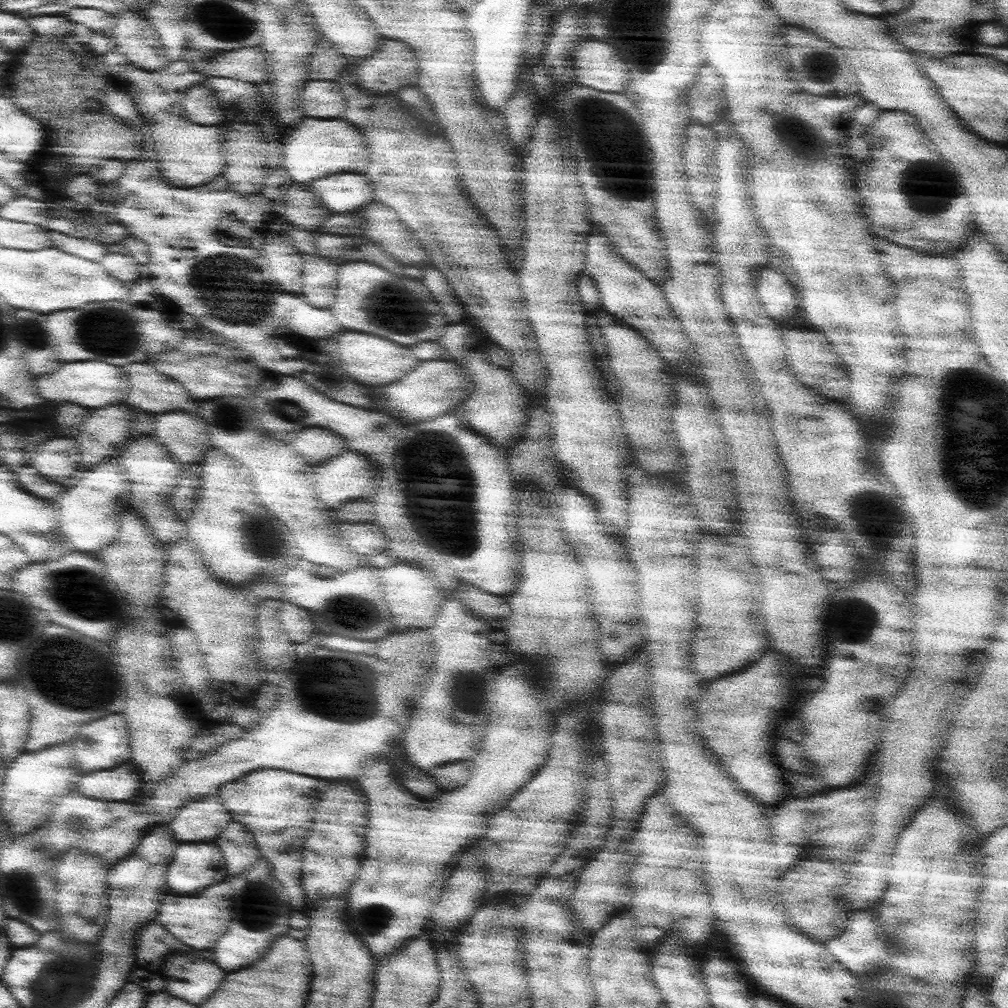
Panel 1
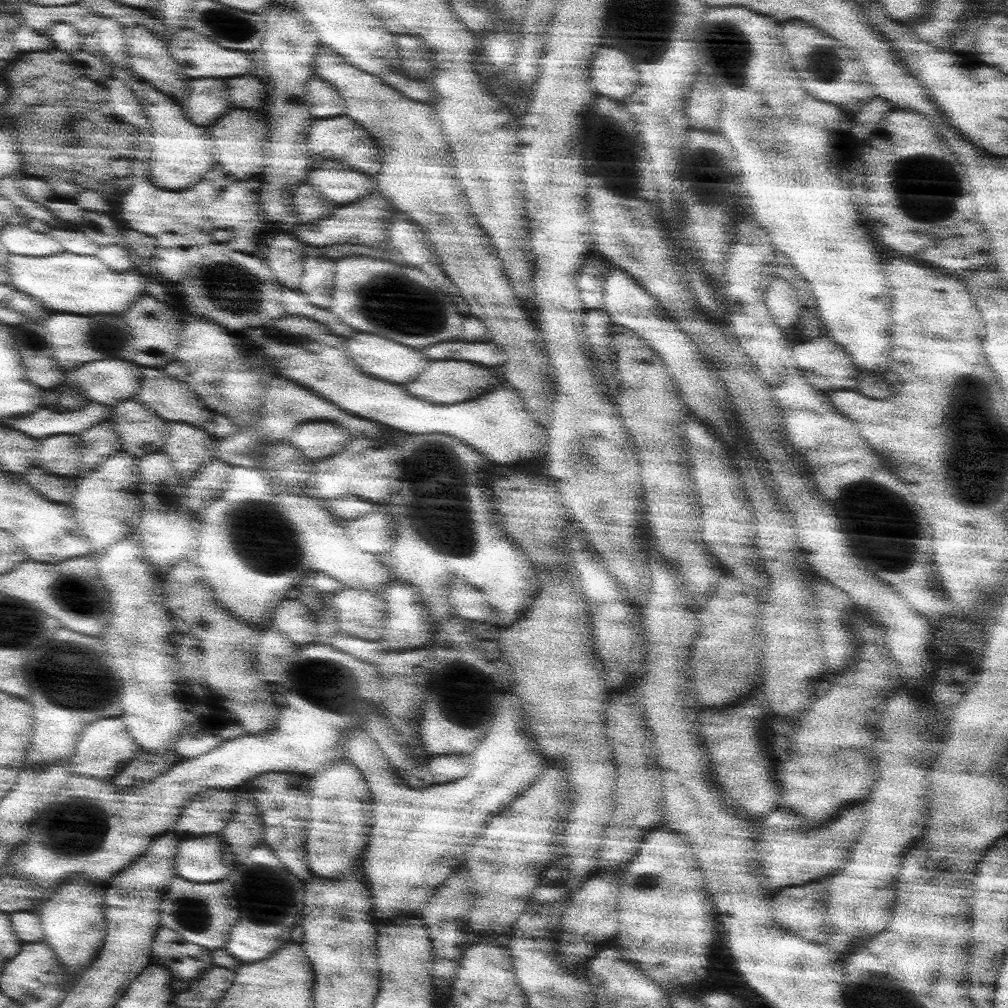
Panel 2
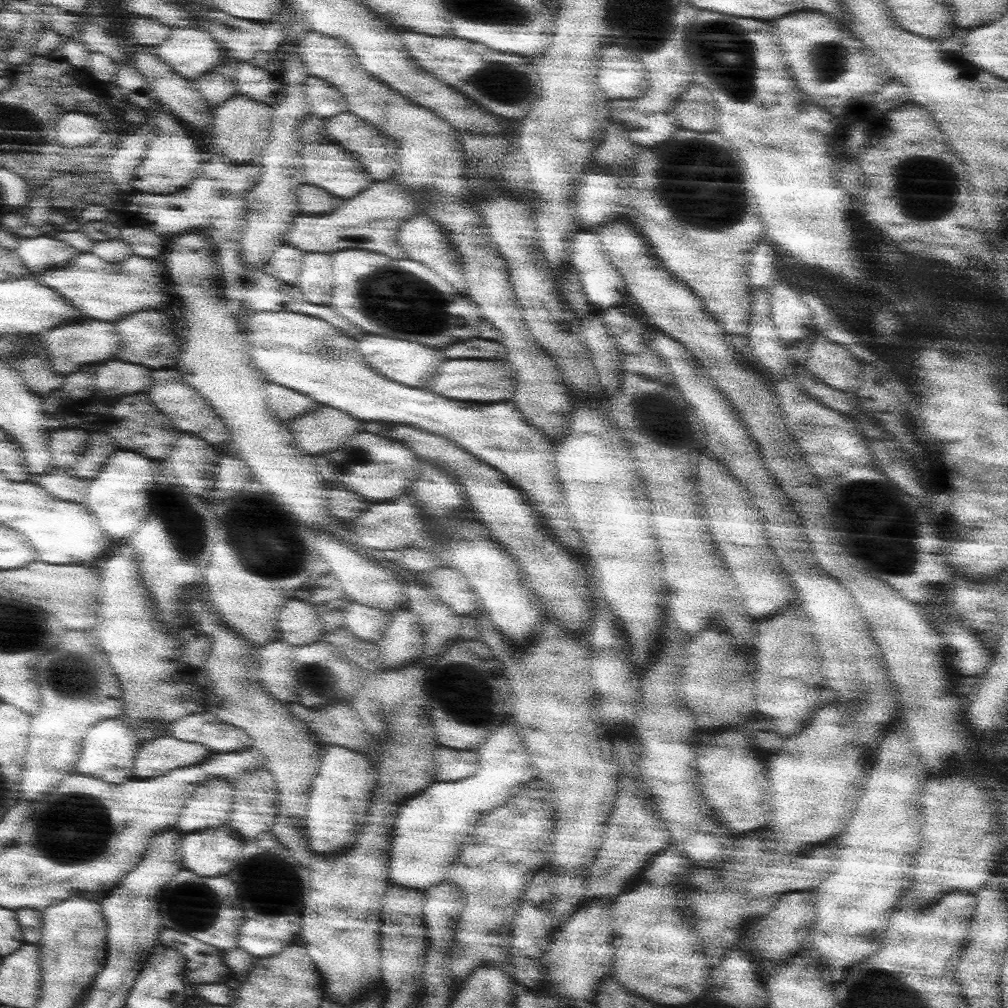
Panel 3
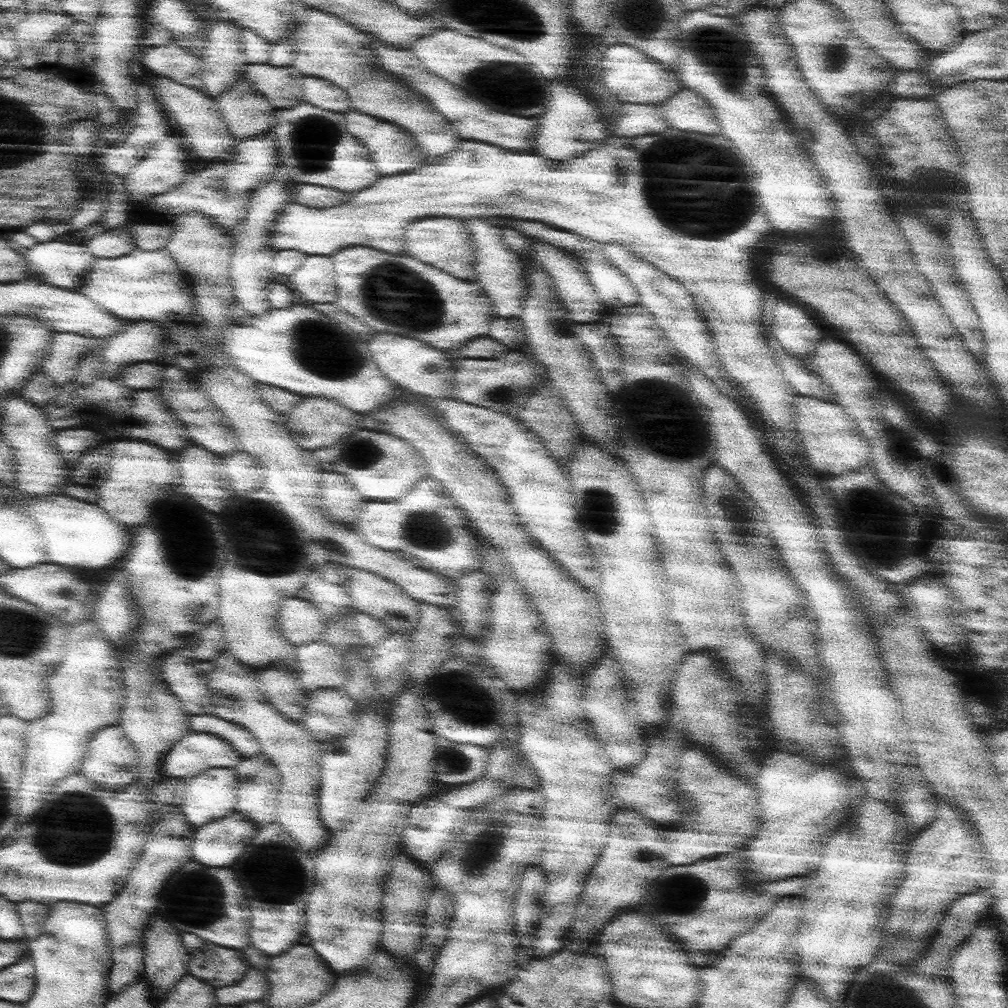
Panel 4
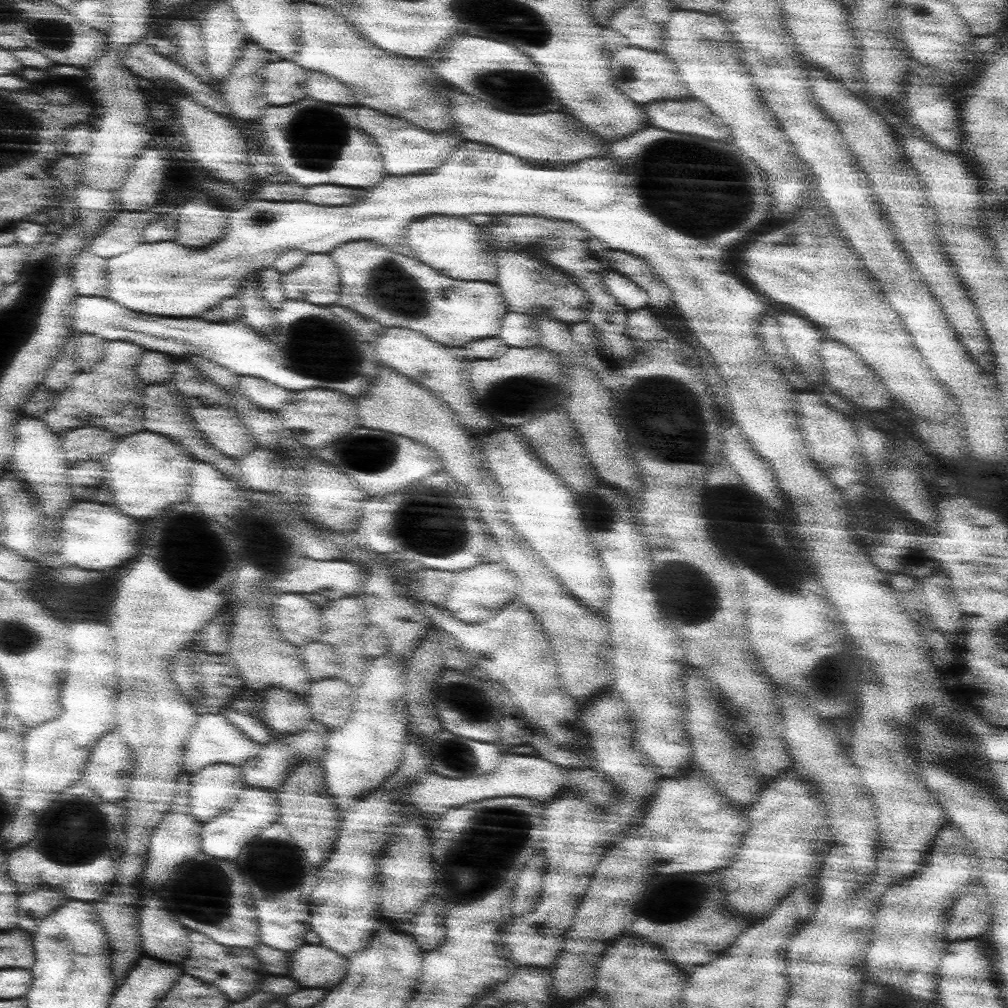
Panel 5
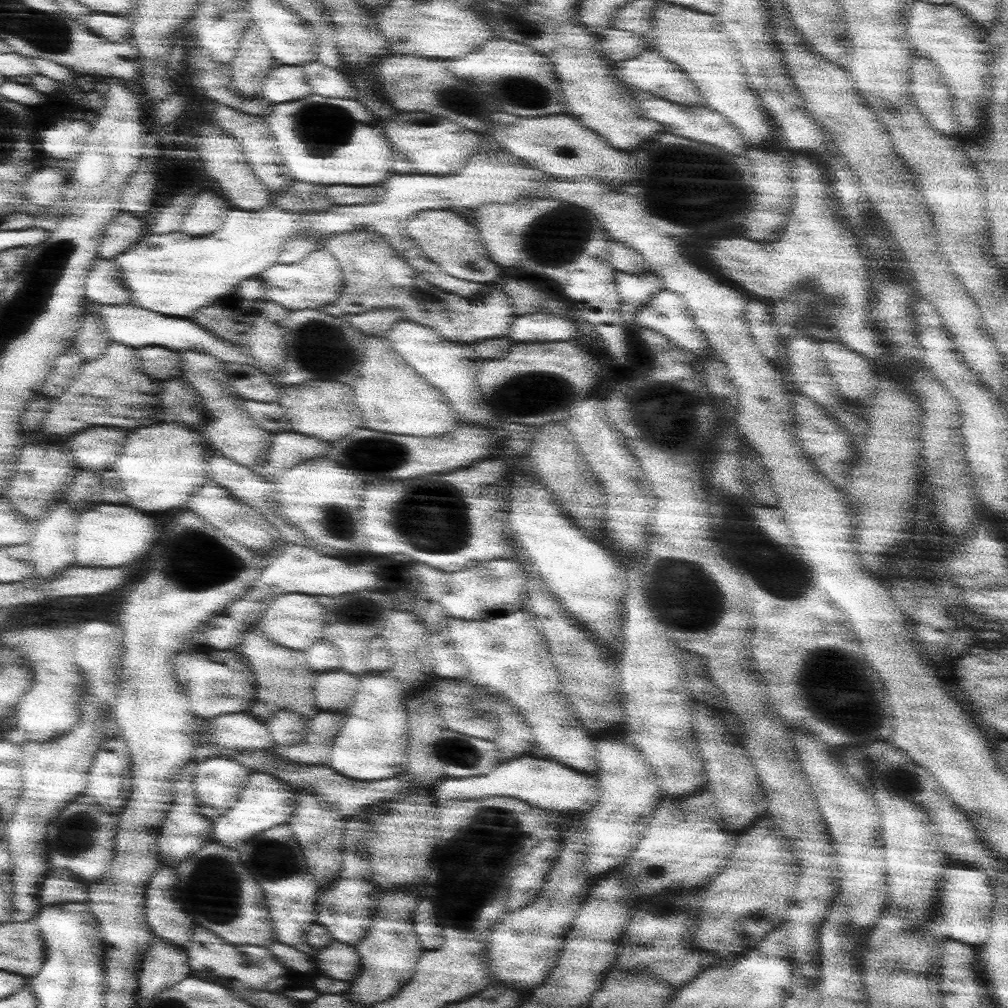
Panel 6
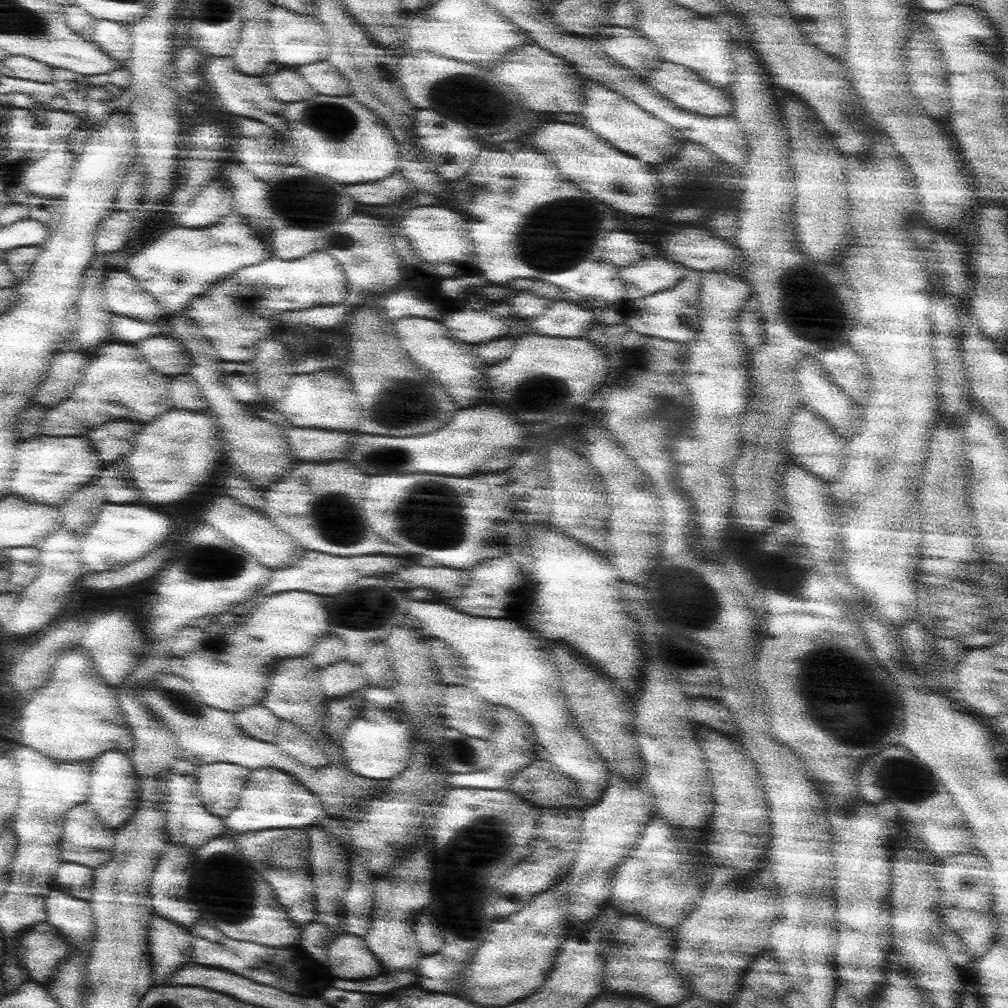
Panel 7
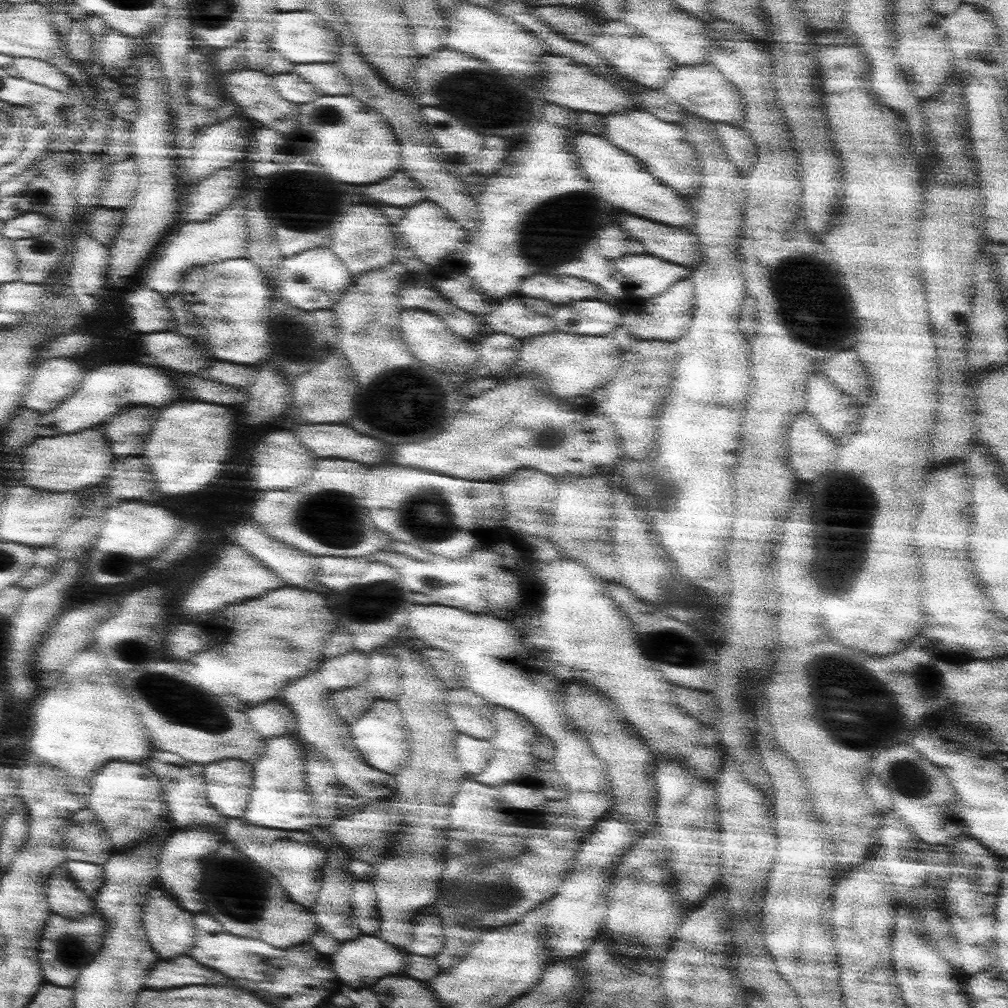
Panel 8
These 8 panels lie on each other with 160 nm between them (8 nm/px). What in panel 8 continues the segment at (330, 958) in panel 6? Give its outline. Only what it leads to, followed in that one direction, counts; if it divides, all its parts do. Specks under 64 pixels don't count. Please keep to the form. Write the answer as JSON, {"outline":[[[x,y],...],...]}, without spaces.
{"outline":[[[374,935],[358,936],[354,941],[346,941],[339,944],[336,948],[338,954],[331,957],[333,969],[338,978],[346,982],[348,980],[358,980],[360,984],[366,984],[364,987],[371,987],[376,984],[382,977],[400,974],[409,962],[409,952],[405,952],[398,947],[392,946],[384,939],[380,939]]]}

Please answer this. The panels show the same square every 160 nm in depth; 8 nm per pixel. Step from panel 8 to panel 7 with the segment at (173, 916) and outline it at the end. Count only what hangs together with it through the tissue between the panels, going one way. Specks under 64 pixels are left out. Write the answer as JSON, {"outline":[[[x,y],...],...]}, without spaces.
{"outline":[[[154,914],[148,936],[151,954],[152,985],[164,984],[192,956],[190,929],[178,926],[166,917]]]}

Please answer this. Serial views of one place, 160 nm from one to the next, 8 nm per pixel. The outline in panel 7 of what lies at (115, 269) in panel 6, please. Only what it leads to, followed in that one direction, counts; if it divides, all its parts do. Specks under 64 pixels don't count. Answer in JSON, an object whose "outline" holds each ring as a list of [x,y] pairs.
{"outline":[[[109,269],[104,277],[105,304],[109,312],[146,322],[170,320],[172,314],[164,312],[164,308],[136,282],[128,270]]]}

